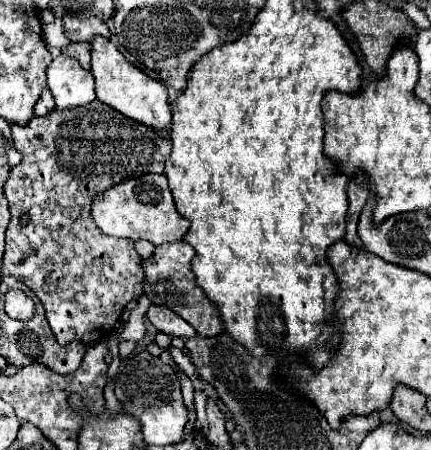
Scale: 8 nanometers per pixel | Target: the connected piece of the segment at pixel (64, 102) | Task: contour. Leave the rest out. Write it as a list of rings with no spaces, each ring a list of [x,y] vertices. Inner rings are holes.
[[[56,56],[48,68],[48,90],[54,96],[56,108],[76,108],[90,104],[94,96],[94,76],[84,70],[76,58],[68,56]]]

